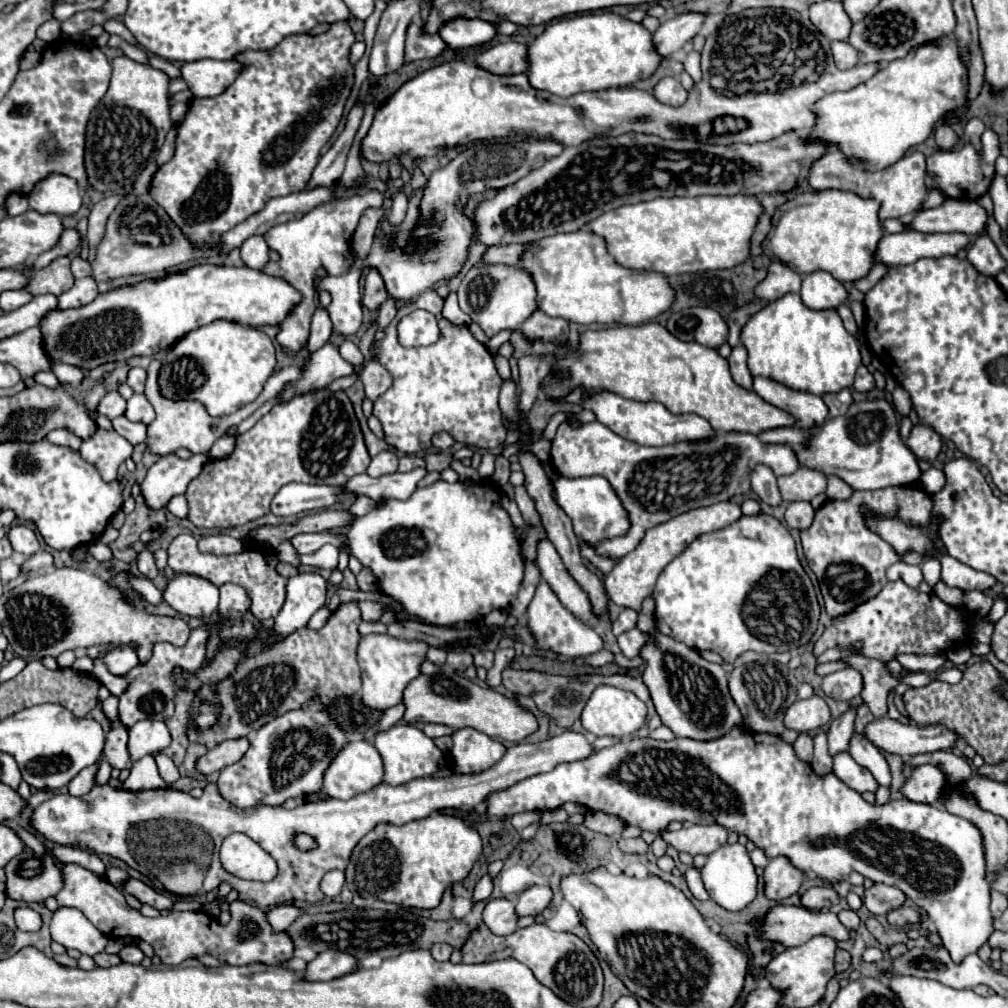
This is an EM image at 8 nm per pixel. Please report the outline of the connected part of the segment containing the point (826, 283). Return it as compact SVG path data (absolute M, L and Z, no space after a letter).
M814 271L804 275L802 281L802 301L810 309L838 309L848 301L848 291L840 281L836 281L830 273Z

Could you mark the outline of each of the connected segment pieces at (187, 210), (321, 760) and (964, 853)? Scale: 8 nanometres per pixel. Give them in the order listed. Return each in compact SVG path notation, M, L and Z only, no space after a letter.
M338 21L330 27L330 31L322 33L322 35L290 35L286 37L280 45L276 45L272 51L244 51L238 57L234 57L236 61L244 63L244 71L236 77L236 81L218 97L214 99L192 99L190 101L190 109L186 113L184 123L178 127L178 139L176 139L176 153L174 157L164 163L156 175L152 177L152 185L150 185L150 195L152 199L164 207L164 211L172 217L172 221L176 221L176 225L180 227L180 231L188 237L188 241L192 241L192 245L208 245L208 247L218 247L220 245L220 237L224 233L228 233L228 229L234 229L238 223L246 221L250 215L258 213L268 199L272 197L282 197L288 193L296 193L302 191L310 177L312 177L312 169L316 167L316 161L320 159L320 149L328 143L328 139L334 135L340 119L342 119L342 109L344 103L350 95L350 89L354 85L354 67L348 59L350 55L350 47L354 43L354 33L350 29L350 25L346 21Z
M312 701L308 709L288 711L264 725L256 737L250 739L246 755L238 763L220 771L220 793L240 809L282 805L290 797L312 795L322 787L324 771L344 743L344 731L330 719L322 703Z
M732 729L728 735L716 739L716 741L694 741L694 739L674 739L674 741L656 741L656 739L622 739L620 743L612 745L612 747L606 747L606 749L600 749L596 751L592 757L588 759L582 759L582 761L572 761L572 763L564 763L564 765L558 765L556 769L548 771L548 773L538 773L538 775L532 775L532 777L526 777L524 781L518 781L516 785L510 785L508 789L502 789L502 791L494 791L488 795L488 805L486 805L486 813L492 815L492 817L498 817L498 819L504 819L504 817L512 817L514 813L522 813L522 811L546 811L546 809L556 809L568 801L574 801L574 803L580 803L584 807L588 807L590 811L602 811L602 813L610 813L610 815L618 815L622 817L628 825L636 825L644 831L652 831L652 833L658 833L662 831L670 821L692 821L692 823L702 823L702 825L710 825L710 823L720 823L724 825L728 831L736 831L738 835L746 835L750 841L756 843L756 847L764 849L766 855L770 859L778 857L778 855L786 855L798 869L806 871L806 873L814 873L818 875L820 879L826 879L830 883L836 883L836 881L842 881L844 877L848 877L852 871L858 871L862 873L864 877L872 879L874 883L884 883L884 885L892 885L892 887L898 887L900 891L906 893L908 899L912 899L920 909L926 909L928 917L934 921L936 925L936 931L944 943L944 947L950 951L952 959L958 963L962 961L966 955L970 953L976 953L978 947L982 943L988 941L990 933L994 931L992 927L992 915L990 915L990 885L988 885L988 879L986 879L986 857L984 857L984 843L982 843L982 833L976 829L976 825L972 825L970 821L962 819L962 817L956 817L952 813L948 813L946 807L942 805L924 805L924 803L914 803L914 801L906 801L906 799L900 799L900 801L890 801L886 805L872 805L872 803L866 803L860 793L856 793L854 789L850 789L848 785L844 785L834 773L830 775L816 775L812 771L812 767L804 761L800 761L794 753L794 749L784 743L780 737L776 735L770 735L770 733L752 733L752 731L738 731L738 729Z

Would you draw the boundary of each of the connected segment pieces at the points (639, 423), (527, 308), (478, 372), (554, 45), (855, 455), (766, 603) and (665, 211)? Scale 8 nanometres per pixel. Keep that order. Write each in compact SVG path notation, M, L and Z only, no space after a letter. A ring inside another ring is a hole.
M580 389L572 391L564 401L574 403L574 405L582 405L584 409L592 409L596 413L598 421L604 423L606 427L610 427L614 433L618 433L626 439L632 439L640 445L648 445L648 447L672 445L676 441L708 441L708 437L716 437L716 431L708 425L706 419L702 419L698 415L672 415L658 401L642 403L642 401L624 399L624 397L620 397L616 393L608 393L608 391L582 399Z
M478 261L464 277L458 289L460 309L478 323L488 337L504 329L518 329L536 311L536 285L528 271L516 265L484 265Z
M426 289L416 301L402 305L398 315L384 329L384 337L374 341L372 355L392 375L392 387L374 403L374 415L382 423L384 441L402 453L418 453L430 447L434 433L446 431L454 441L478 447L496 449L506 441L508 429L502 423L498 393L502 379L494 367L490 351L474 339L468 327L456 327L442 317L444 299ZM414 309L428 309L440 315L440 339L428 347L402 347L396 339L396 323Z
M610 11L554 21L528 45L530 85L558 97L610 87L628 87L636 81L648 79L662 61L664 57L656 51L652 33L642 23L634 23Z
M866 399L852 403L844 417L832 417L824 427L796 451L798 461L810 469L818 469L826 475L838 475L856 491L904 487L920 479L916 455L900 439L898 415L886 399Z
M770 515L740 517L736 523L700 535L682 555L678 555L660 573L654 593L656 629L692 649L710 649L718 653L724 663L732 665L742 653L784 653L806 645L820 617L820 605L814 585L800 565L796 543L788 529Z
M702 195L702 197L658 197L608 211L590 223L592 231L606 239L616 263L630 269L658 271L664 275L698 273L708 269L734 269L750 257L750 241L764 207L756 195Z

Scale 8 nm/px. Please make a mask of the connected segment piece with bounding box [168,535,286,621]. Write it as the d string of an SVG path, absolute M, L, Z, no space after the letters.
M192 535L176 537L168 547L168 567L172 571L200 575L218 587L224 583L236 583L236 585L246 587L248 595L252 599L250 611L260 621L274 619L286 599L286 579L276 573L276 569L274 569L276 563L278 563L278 559L276 559L276 555L272 555L272 551L266 551L266 553L244 551L244 553L234 553L234 555L204 555L196 549L196 539Z

